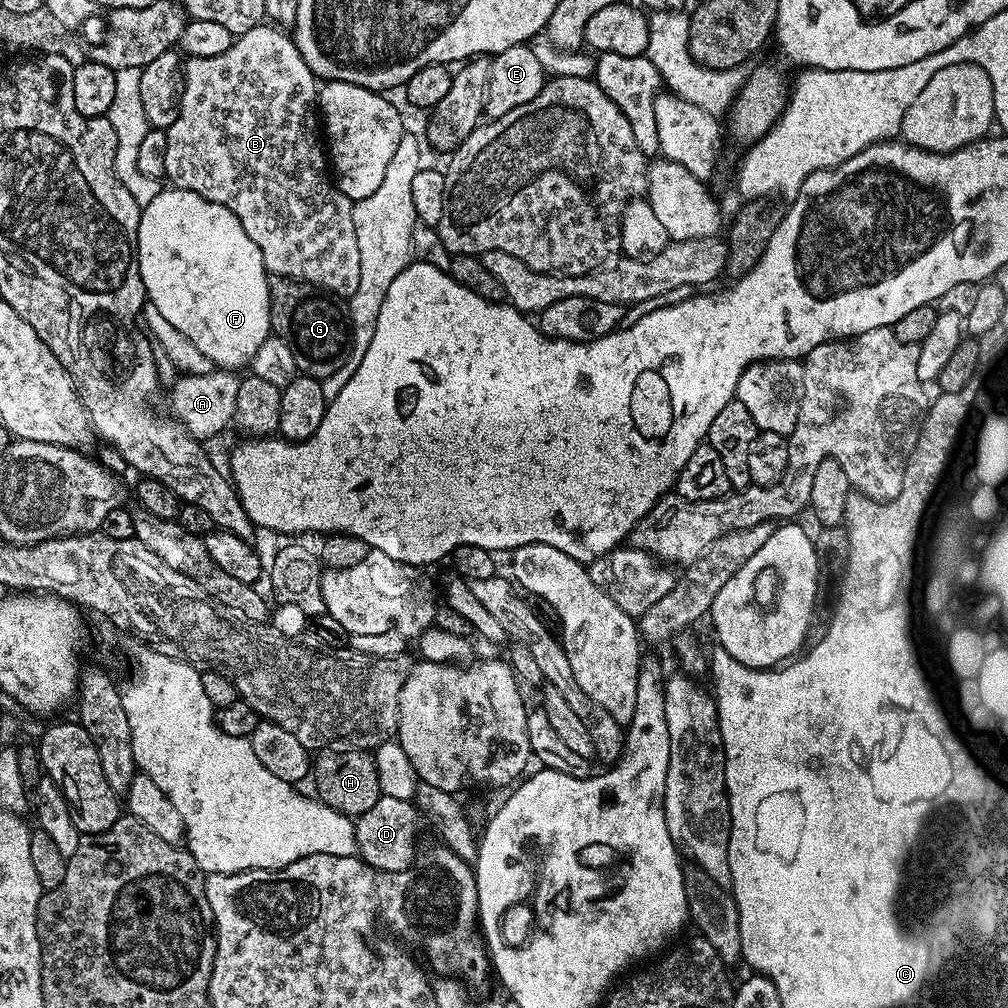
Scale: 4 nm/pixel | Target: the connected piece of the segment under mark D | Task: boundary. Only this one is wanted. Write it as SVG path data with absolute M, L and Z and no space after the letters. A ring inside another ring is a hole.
M380 796L370 810L355 817L356 850L359 859L378 872L401 872L409 868L418 855L416 835L420 832L422 813L412 800Z

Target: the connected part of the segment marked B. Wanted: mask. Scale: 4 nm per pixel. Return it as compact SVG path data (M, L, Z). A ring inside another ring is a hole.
M261 22L257 28L246 30L246 34L235 37L230 50L226 50L226 54L218 54L218 58L185 59L182 64L182 76L176 117L166 130L164 176L168 180L167 183L173 188L190 190L210 202L230 209L238 218L238 222L242 222L242 230L250 234L250 242L254 242L254 246L262 250L262 262L272 276L304 280L308 284L315 284L316 287L324 289L336 298L352 296L354 290L358 290L358 278L362 275L362 262L358 254L358 234L354 230L352 217L353 201L348 200L346 194L342 194L342 190L336 188L333 177L328 173L330 164L326 159L326 144L322 139L322 124L318 119L318 81L310 66L306 66L295 40L287 31Z

